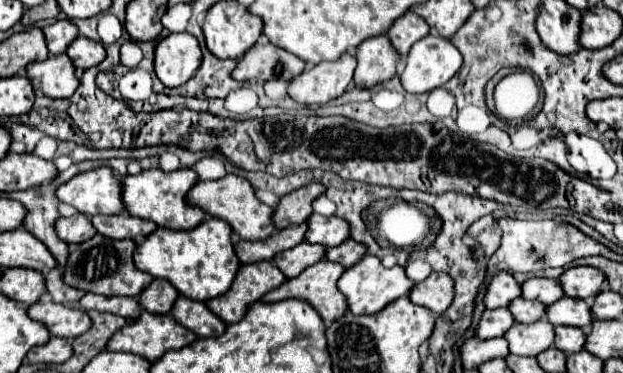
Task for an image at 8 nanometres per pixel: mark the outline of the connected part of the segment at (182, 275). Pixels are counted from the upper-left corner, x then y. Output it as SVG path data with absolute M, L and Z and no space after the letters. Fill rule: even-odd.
M210 218L192 230L158 228L134 252L134 262L142 272L168 280L182 296L192 300L212 300L226 294L242 266L230 240L232 228L226 220Z

